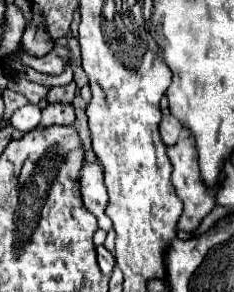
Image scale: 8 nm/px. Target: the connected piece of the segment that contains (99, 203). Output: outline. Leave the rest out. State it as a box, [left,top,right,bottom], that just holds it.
[81,163,113,231]

